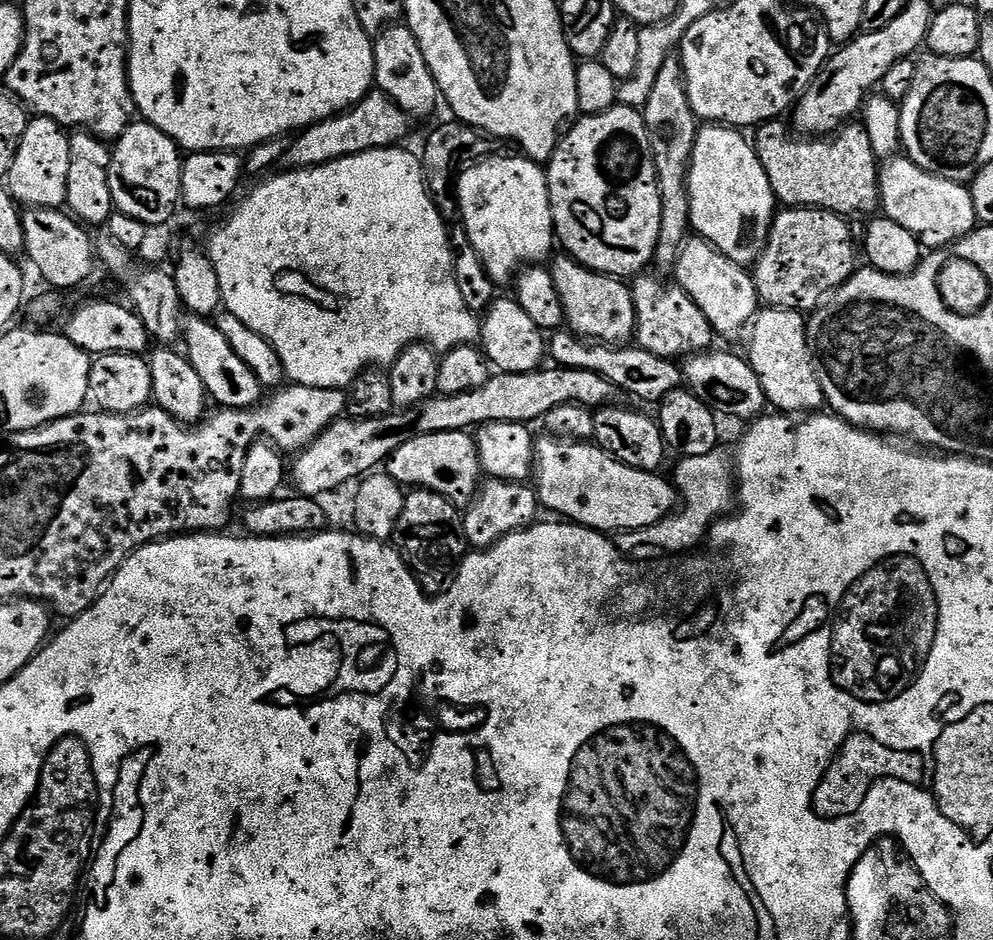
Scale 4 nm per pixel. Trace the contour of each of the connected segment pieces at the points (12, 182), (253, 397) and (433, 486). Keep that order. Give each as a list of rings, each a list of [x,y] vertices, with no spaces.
[[[37,116],[29,119],[26,134],[6,177],[6,187],[17,205],[28,208],[59,209],[66,198],[66,178],[70,175],[69,133],[58,122]]]
[[[189,315],[182,325],[182,344],[188,347],[188,361],[194,366],[194,370],[198,370],[202,386],[215,403],[217,400],[220,408],[255,408],[260,403],[262,385],[254,370],[250,370],[250,366],[246,366],[246,362],[242,362],[238,354],[234,354],[230,342],[226,342],[226,337],[222,330],[218,330],[215,322],[203,316]]]
[[[471,431],[426,434],[414,438],[398,446],[398,450],[388,457],[386,471],[401,486],[411,486],[413,489],[429,488],[431,492],[442,494],[457,506],[471,504],[482,488],[480,450]]]

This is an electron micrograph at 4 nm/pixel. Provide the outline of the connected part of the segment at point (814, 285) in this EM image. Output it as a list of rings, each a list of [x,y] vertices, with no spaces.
[[[785,207],[783,210],[777,211],[776,218],[772,222],[772,233],[768,236],[768,245],[766,250],[756,261],[754,265],[754,279],[756,282],[756,293],[760,296],[761,301],[765,305],[774,308],[785,308],[786,310],[794,310],[801,314],[811,314],[832,295],[836,289],[840,288],[848,279],[852,277],[852,273],[857,271],[856,252],[858,256],[858,244],[852,241],[852,232],[848,229],[848,224],[843,215],[838,212],[831,212],[828,208],[790,208]]]

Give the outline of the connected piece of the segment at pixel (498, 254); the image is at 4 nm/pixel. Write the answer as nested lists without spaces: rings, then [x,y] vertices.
[[[493,154],[487,160],[465,168],[457,179],[454,199],[458,205],[458,216],[464,219],[461,220],[462,227],[470,238],[470,246],[474,246],[478,258],[482,258],[482,266],[486,266],[493,282],[497,286],[504,286],[511,285],[521,270],[543,265],[553,255],[554,229],[547,171],[537,161],[530,160],[523,154],[500,155]]]

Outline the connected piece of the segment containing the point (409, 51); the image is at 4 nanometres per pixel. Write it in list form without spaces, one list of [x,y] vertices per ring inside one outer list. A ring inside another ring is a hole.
[[[397,22],[384,29],[374,40],[374,66],[376,67],[375,87],[390,97],[409,118],[428,116],[441,103],[442,97],[426,66],[422,46],[408,28],[407,23]]]

